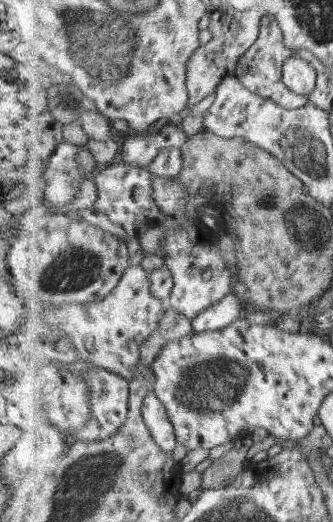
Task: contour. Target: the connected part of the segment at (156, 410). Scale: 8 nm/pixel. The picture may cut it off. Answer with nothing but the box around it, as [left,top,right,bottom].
[143,394,178,451]

